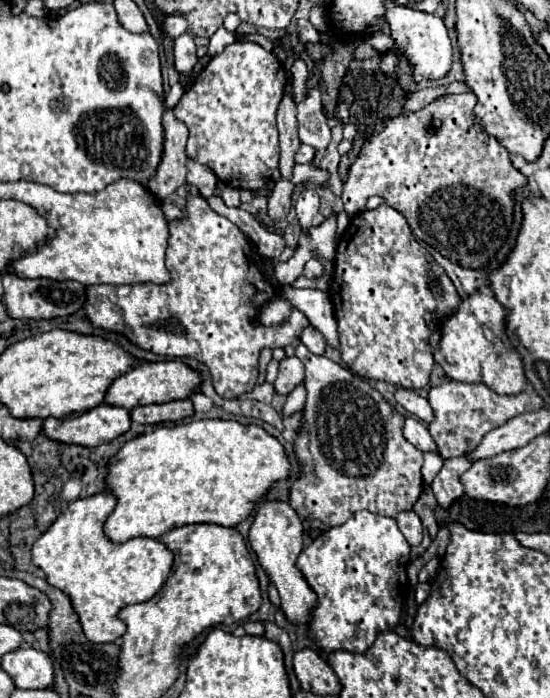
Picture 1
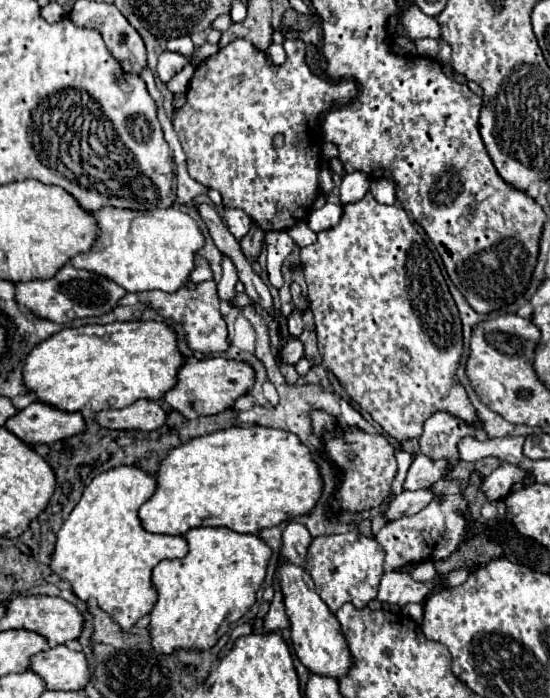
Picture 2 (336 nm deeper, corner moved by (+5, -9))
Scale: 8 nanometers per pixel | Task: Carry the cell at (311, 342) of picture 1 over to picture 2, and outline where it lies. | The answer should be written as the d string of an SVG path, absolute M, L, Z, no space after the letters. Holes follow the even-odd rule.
M294 310L294 312L288 316L288 332L290 332L290 336L298 338L302 330L304 330L304 322L302 322L302 316L300 316L300 312L298 312L298 310Z

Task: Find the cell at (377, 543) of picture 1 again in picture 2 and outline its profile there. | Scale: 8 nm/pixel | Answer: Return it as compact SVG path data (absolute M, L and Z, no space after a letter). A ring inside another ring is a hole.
M358 530L334 536L318 536L308 548L306 570L316 584L318 596L332 612L346 602L352 602L356 608L364 608L378 594L378 584L384 574L384 556L386 552L382 552L382 546L374 538L362 536Z

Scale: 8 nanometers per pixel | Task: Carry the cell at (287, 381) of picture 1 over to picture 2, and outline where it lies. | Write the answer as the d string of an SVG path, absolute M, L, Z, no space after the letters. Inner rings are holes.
M290 338L282 348L282 358L290 364L296 364L304 356L304 344L298 338Z

